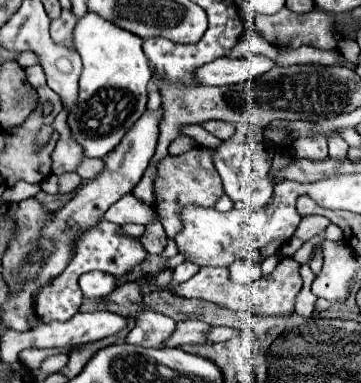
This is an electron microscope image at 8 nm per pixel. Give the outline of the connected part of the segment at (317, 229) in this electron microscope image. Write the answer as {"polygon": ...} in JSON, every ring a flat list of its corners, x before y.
{"polygon":[[310,215,310,217,304,217,296,229,296,237,302,239,302,241,310,241,312,237,324,233,324,229,330,225,330,221,326,217,318,217,318,215]]}

